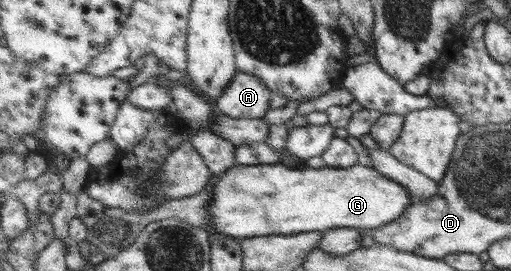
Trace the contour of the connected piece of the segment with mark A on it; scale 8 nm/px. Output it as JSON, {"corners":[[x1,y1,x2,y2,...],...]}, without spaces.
{"corners":[[237,70,232,84,214,103,217,111,233,118,265,119,273,91,262,78]]}

